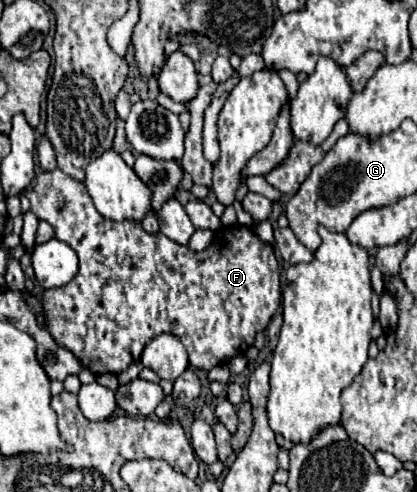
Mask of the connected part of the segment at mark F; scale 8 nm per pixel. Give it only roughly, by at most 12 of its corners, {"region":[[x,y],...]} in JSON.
{"region":[[60,168],[26,196],[80,258],[44,290],[92,374],[162,332],[192,368],[244,354],[280,306],[246,226],[192,252],[104,220]]}

